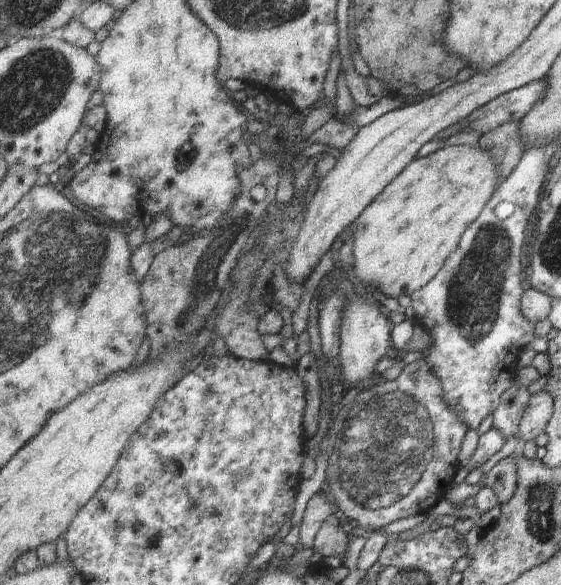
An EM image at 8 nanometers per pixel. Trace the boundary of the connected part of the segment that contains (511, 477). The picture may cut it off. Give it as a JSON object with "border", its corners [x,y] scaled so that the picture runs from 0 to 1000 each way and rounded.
{"border":[[[904,779],[893,785],[865,812],[866,831],[877,834],[891,862],[902,860],[914,846],[922,827],[918,785]]]}

